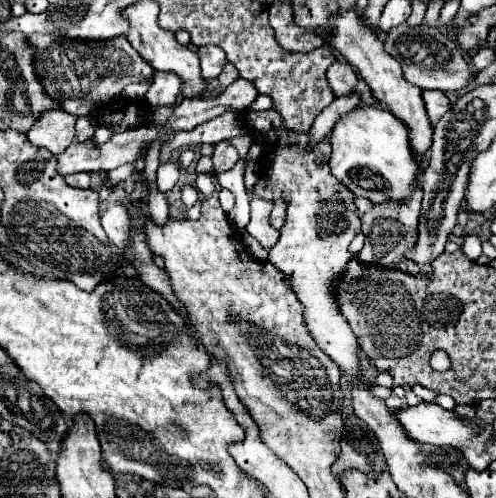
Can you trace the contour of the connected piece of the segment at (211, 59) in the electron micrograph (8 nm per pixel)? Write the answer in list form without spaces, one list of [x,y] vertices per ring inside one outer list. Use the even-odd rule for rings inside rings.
[[[217,45],[201,47],[197,53],[199,53],[199,59],[201,59],[201,75],[203,75],[203,79],[205,81],[215,79],[225,67],[225,53]]]

